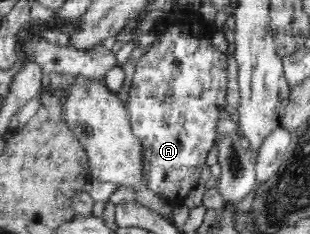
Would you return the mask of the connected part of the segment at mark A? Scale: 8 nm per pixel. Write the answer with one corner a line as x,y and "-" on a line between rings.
191,29
185,33
179,31
179,35
175,33
177,31
169,30
166,39
163,31
148,47
147,52
141,55
126,102
133,133
139,136
145,146
143,154
149,172
149,186
157,194
167,196
173,204
181,202
197,186
201,169
207,163
207,153
216,143
217,123
221,121
221,113
226,111
226,69
229,67
225,53
217,49
209,39
193,37

